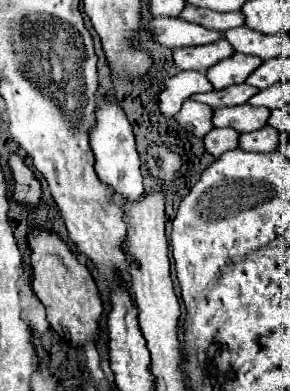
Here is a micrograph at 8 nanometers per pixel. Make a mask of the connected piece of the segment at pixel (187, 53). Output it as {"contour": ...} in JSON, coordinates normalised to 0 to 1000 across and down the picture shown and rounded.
{"contour":[[[766,97],[703,118],[655,118],[600,128],[600,159],[621,179],[710,179],[745,159],[807,138],[807,123]]]}

